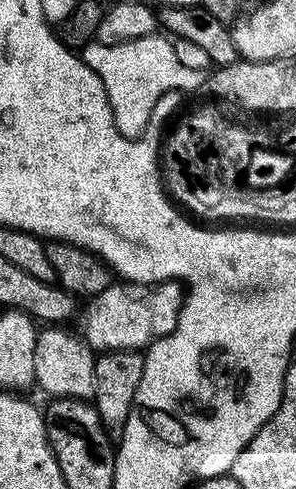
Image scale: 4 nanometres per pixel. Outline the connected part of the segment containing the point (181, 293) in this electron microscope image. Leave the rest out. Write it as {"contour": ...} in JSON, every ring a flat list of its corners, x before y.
{"contour":[[114,281,102,289,102,293,95,295,85,311,83,308,79,334,96,353,147,349,157,339,171,335,184,304,185,294,185,288,176,281,153,283,151,286]]}

